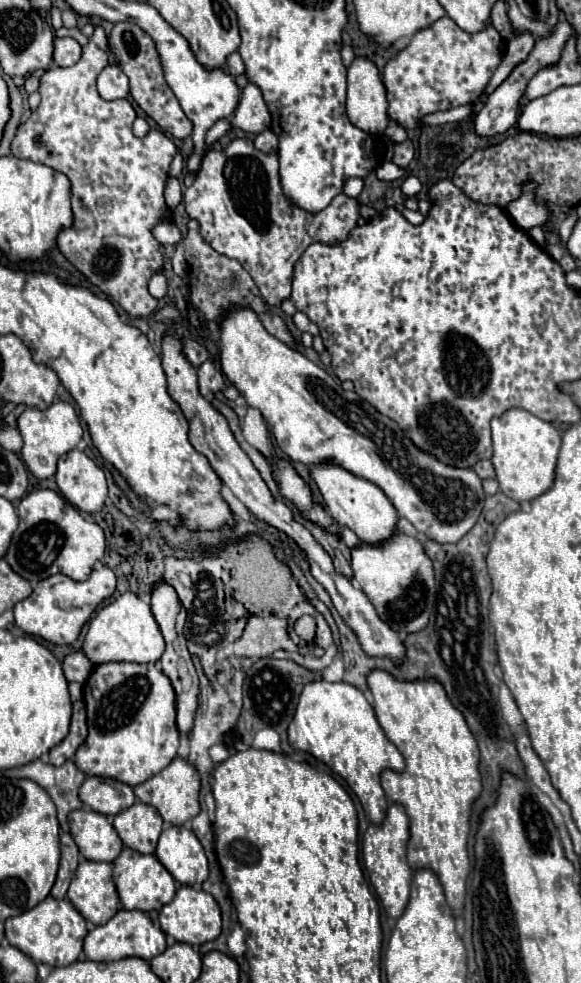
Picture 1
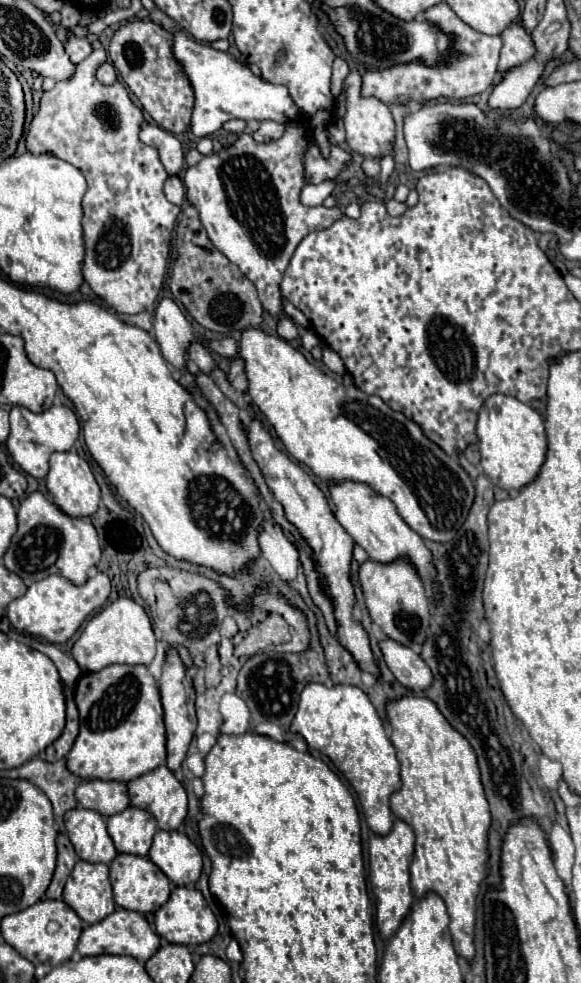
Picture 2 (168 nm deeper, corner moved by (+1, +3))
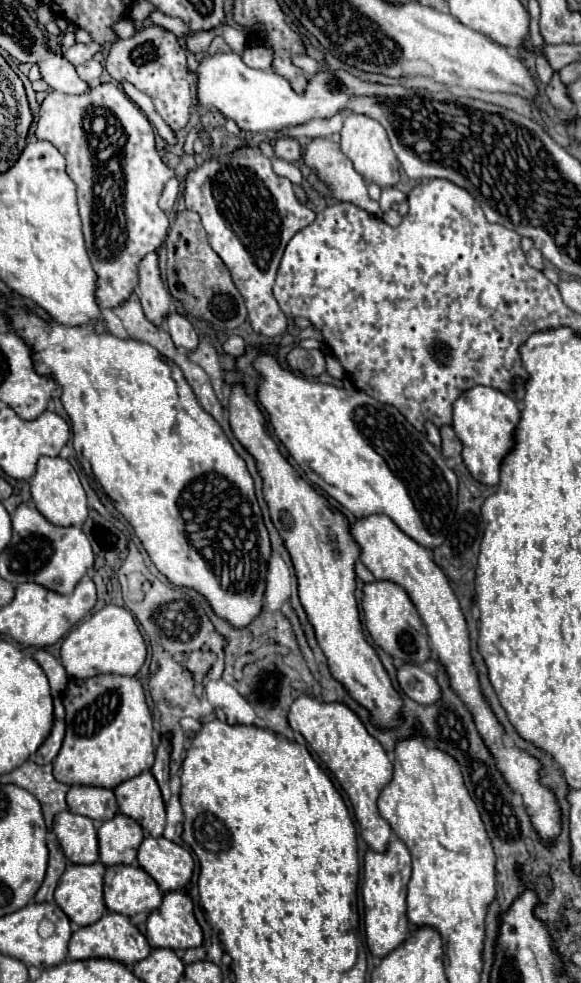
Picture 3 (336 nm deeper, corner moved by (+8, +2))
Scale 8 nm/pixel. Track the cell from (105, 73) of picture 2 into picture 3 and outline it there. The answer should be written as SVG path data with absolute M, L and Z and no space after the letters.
M90 59L90 61L82 63L82 65L78 65L76 71L78 71L80 79L84 79L86 83L98 83L98 79L100 79L104 69L102 69L102 65L96 59Z

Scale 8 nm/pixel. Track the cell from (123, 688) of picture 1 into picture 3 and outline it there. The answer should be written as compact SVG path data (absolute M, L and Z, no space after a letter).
M96 675L90 679L72 679L64 691L66 707L66 737L58 757L54 759L54 777L66 785L96 785L114 789L122 781L128 781L142 771L150 771L154 765L152 743L152 715L146 705L146 695L140 679L126 675Z

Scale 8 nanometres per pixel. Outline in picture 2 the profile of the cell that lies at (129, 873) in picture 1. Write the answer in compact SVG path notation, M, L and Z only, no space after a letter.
M117 854L115 860L111 862L111 884L113 884L113 898L115 904L133 912L155 912L169 900L171 892L171 882L169 878L149 860L143 856L133 856L133 854Z

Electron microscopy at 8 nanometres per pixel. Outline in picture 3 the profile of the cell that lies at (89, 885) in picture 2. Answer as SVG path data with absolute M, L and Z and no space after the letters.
M102 863L68 865L54 893L56 905L70 917L72 923L84 927L98 921L104 911L104 871Z

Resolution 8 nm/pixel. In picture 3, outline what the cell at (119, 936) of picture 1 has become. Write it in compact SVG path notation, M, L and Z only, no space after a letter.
M106 913L102 919L98 919L92 925L80 927L72 933L70 945L68 945L68 957L70 959L90 959L90 957L106 957L120 961L124 965L134 965L150 955L150 945L146 937L136 929L136 925L120 913Z

